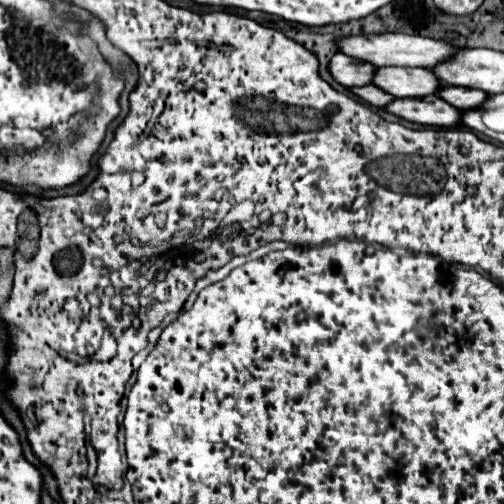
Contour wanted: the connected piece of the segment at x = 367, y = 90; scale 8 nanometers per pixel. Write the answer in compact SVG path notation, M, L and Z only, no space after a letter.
M374 84L356 86L356 88L350 88L350 92L376 108L384 108L384 104L388 104L394 98L394 96L386 96L386 92L382 92L380 88L374 88Z

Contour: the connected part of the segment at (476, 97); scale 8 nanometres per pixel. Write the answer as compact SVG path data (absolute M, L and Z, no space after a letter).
M440 86L438 88L438 98L446 100L448 104L452 104L458 110L470 110L470 108L478 108L478 104L482 104L482 100L486 100L486 92L476 90L476 88L458 88L458 86Z

